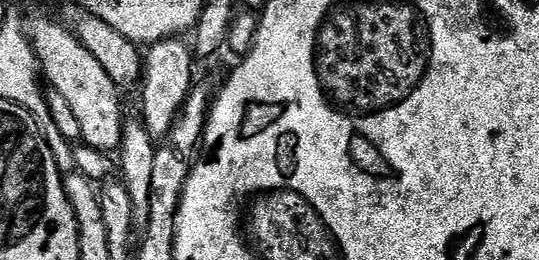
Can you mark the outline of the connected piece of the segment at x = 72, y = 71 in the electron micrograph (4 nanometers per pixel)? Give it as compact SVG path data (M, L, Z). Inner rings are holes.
M36 19L26 34L36 54L36 61L43 78L48 79L51 90L62 93L78 120L80 139L83 146L93 147L105 153L112 153L119 148L120 139L124 135L124 107L120 104L121 88L110 81L110 76L96 58L86 50L76 36L68 30L63 22L55 23L52 19Z

